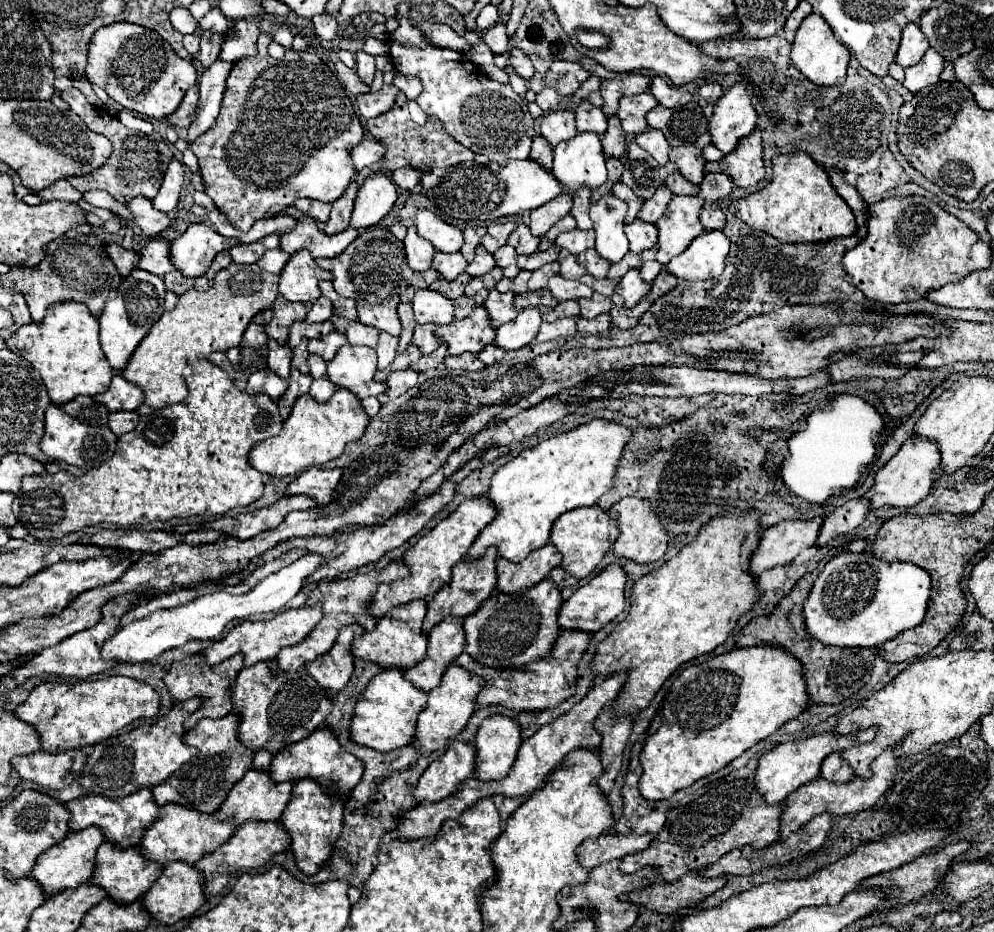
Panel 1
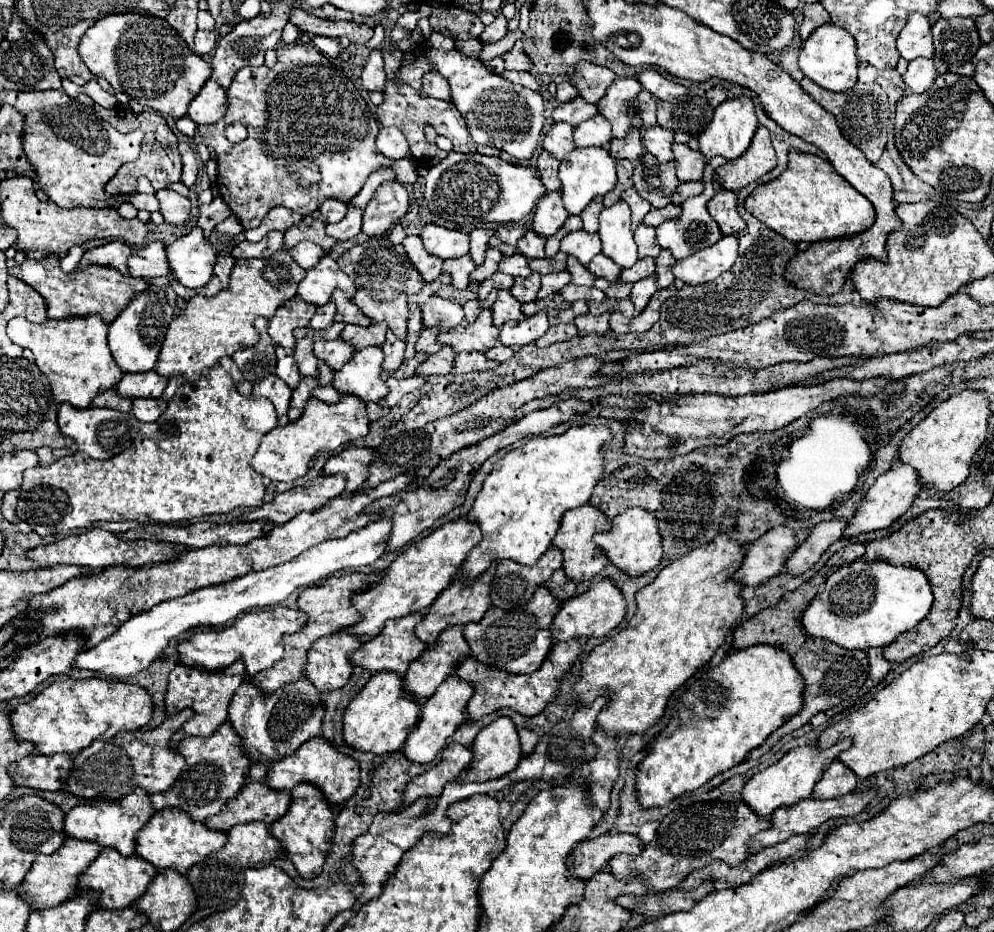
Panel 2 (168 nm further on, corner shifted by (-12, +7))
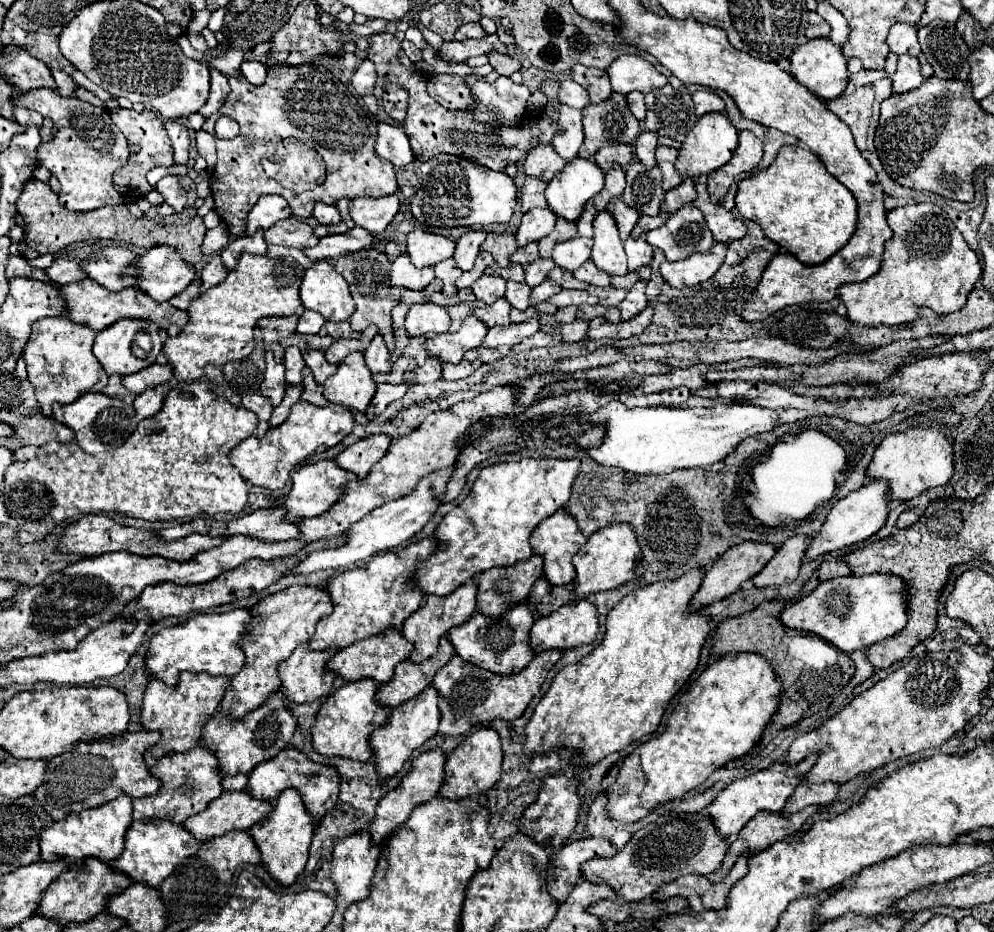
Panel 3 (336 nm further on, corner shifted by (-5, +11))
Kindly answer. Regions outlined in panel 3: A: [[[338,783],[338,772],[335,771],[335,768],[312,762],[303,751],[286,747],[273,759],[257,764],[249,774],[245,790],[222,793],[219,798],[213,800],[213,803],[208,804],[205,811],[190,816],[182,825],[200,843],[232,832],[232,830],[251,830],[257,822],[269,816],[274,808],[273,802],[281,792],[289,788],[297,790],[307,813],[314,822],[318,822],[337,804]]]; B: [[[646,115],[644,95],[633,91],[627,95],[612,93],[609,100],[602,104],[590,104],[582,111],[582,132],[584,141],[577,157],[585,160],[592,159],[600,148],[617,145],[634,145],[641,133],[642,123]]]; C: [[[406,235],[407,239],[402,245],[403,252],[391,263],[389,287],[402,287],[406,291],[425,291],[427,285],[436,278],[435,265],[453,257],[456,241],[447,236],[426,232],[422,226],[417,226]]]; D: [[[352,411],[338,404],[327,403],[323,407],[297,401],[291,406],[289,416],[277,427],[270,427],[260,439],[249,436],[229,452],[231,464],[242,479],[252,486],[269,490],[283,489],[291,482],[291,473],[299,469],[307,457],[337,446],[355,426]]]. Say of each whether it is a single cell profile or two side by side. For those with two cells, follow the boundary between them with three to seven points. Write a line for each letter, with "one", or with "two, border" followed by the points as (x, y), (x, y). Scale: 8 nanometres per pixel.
A: two, border (245, 790), (252, 797), (272, 802)
B: two, border (626, 95), (625, 102), (628, 109), (642, 122)
C: two, border (403, 252), (415, 266), (419, 268), (433, 267)
D: one

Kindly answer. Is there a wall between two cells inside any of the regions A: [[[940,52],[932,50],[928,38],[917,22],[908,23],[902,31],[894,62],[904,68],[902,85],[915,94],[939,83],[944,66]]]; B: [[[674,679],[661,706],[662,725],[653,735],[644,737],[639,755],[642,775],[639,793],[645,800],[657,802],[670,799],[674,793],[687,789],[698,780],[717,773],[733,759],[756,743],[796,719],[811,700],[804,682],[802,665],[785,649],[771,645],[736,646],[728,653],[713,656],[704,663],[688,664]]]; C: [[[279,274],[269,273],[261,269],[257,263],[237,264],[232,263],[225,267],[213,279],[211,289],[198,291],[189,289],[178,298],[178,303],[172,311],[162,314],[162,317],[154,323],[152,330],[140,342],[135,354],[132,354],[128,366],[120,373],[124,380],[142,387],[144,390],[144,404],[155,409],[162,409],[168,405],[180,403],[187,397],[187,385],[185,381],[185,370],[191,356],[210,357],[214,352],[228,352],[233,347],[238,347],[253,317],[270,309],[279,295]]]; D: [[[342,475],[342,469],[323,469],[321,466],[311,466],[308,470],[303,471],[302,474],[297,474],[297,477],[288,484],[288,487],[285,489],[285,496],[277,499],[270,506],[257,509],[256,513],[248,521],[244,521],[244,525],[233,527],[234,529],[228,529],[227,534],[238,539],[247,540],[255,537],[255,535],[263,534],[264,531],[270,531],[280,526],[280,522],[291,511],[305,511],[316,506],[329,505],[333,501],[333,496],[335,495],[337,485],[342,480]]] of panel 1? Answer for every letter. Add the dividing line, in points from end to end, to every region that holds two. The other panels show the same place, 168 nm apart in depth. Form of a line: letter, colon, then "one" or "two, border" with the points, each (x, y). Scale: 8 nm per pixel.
A: two, border (929, 48), (918, 62), (904, 68)
B: one
C: one
D: two, border (285, 496), (288, 494), (306, 494), (317, 505)

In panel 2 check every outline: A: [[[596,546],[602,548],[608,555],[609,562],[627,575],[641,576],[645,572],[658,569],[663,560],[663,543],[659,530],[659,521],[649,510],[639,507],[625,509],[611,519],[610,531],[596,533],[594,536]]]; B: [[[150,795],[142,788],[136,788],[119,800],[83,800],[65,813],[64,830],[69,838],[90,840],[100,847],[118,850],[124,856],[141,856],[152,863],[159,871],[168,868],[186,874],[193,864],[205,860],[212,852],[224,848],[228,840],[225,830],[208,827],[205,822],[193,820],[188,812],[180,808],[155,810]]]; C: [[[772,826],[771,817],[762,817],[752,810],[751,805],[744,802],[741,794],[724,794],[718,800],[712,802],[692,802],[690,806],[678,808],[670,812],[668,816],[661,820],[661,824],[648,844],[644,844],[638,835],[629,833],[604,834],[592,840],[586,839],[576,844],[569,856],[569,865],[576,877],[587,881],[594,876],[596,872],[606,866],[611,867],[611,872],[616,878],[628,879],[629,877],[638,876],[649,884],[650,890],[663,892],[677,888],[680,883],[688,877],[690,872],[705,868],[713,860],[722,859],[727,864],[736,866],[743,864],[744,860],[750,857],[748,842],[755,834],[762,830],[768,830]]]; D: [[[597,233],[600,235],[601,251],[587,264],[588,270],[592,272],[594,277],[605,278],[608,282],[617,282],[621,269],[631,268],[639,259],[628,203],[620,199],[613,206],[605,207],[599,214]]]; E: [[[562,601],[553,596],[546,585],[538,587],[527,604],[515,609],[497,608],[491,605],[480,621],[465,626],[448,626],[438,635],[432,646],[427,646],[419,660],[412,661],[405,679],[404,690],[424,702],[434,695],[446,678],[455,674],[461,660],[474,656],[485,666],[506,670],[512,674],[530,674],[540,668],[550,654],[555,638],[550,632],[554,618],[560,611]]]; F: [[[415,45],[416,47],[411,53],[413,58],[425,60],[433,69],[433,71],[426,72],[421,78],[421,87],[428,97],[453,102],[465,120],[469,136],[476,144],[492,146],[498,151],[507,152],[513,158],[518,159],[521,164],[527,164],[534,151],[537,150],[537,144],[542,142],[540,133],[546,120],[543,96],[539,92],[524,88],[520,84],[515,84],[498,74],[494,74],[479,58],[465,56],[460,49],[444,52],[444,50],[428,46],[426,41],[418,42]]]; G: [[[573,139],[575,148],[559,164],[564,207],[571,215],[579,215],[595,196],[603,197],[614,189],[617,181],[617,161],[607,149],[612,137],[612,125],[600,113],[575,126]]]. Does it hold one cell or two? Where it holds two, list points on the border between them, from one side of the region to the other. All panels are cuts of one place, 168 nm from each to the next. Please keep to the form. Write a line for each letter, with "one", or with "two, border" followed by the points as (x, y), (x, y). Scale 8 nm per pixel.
A: one
B: two, border (157, 811), (136, 833), (135, 852)
C: two, border (645, 845), (638, 855), (633, 856), (628, 853), (619, 853), (609, 861), (608, 865)
D: two, border (601, 250), (611, 258), (621, 268)
E: two, border (463, 627), (462, 633), (469, 645), (471, 655)
F: two, border (433, 71), (436, 70), (447, 82), (448, 94), (451, 100)
G: two, border (575, 147), (589, 145), (606, 147)

